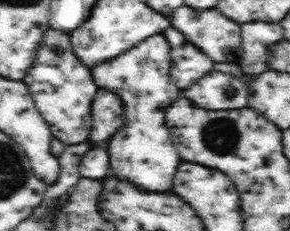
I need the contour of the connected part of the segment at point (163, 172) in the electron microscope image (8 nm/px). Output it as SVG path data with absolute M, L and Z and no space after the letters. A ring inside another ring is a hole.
M155 35L138 45L126 50L118 57L98 64L96 68L92 68L92 78L96 85L102 88L113 89L118 96L124 101L124 124L122 128L116 131L116 134L110 138L108 148L110 156L110 168L112 168L112 176L120 182L128 182L132 186L136 186L142 192L152 192L152 194L164 194L164 192L172 192L174 190L174 176L178 172L178 164L180 158L168 138L168 128L166 128L165 110L170 106L168 102L172 102L172 98L180 97L182 90L178 90L175 84L172 84L168 70L170 70L171 48L163 35Z

